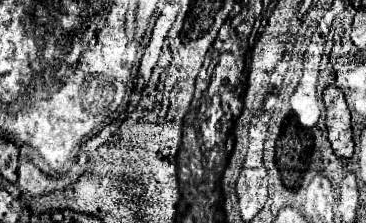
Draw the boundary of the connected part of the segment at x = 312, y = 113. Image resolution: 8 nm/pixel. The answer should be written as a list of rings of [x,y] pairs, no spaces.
[[[301,75],[299,85],[291,95],[291,109],[303,127],[313,127],[319,119],[315,87],[317,87],[317,75]]]

